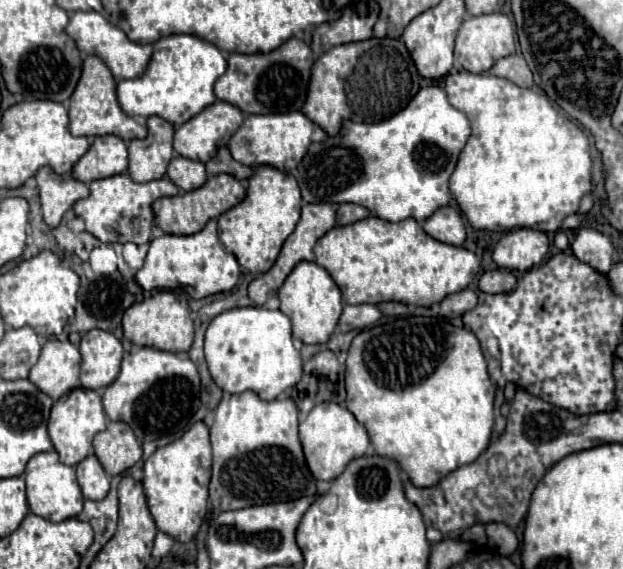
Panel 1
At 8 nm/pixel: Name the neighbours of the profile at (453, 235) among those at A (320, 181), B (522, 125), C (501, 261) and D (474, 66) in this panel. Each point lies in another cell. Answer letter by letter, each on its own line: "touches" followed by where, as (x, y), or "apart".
A: touches (435, 210)
B: touches (460, 213)
C: apart
D: apart

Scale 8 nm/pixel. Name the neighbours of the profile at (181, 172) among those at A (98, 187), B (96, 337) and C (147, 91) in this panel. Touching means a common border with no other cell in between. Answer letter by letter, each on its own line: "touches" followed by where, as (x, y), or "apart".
A: touches (173, 183)
B: apart
C: apart

